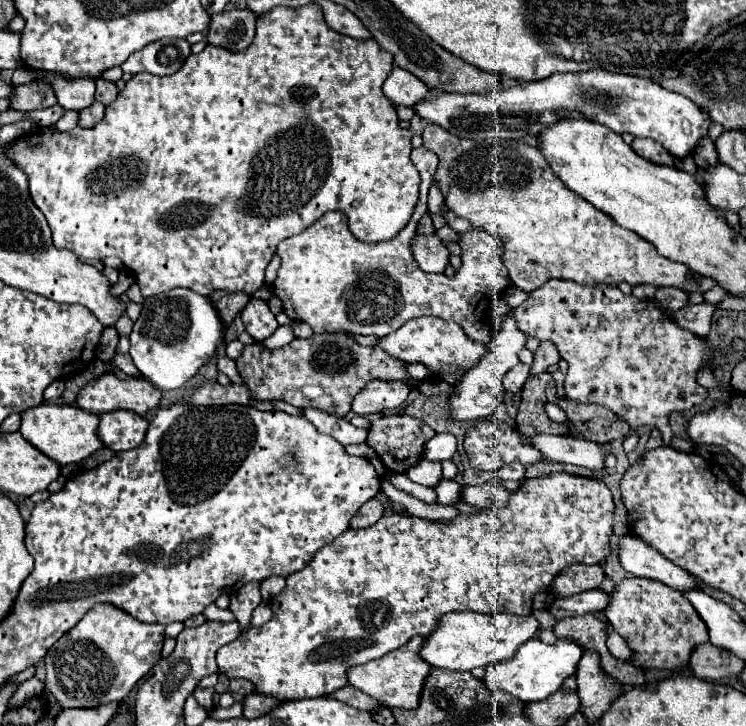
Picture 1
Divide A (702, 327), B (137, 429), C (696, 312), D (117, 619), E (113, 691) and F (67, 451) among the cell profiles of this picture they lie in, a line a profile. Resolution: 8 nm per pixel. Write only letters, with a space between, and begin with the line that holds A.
A C
B
D E
F

